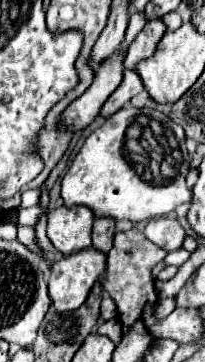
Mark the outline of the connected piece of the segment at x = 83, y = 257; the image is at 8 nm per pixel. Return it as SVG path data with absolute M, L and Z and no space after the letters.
M96 248L64 256L50 266L48 294L56 312L76 310L106 268L106 254Z

